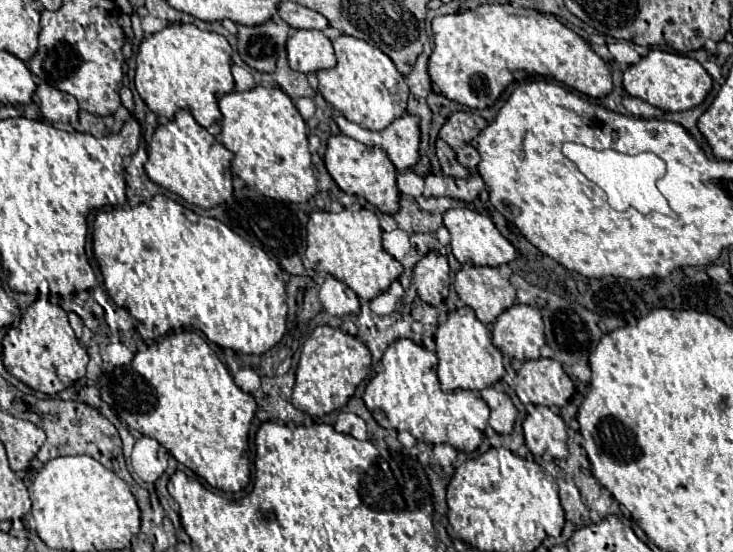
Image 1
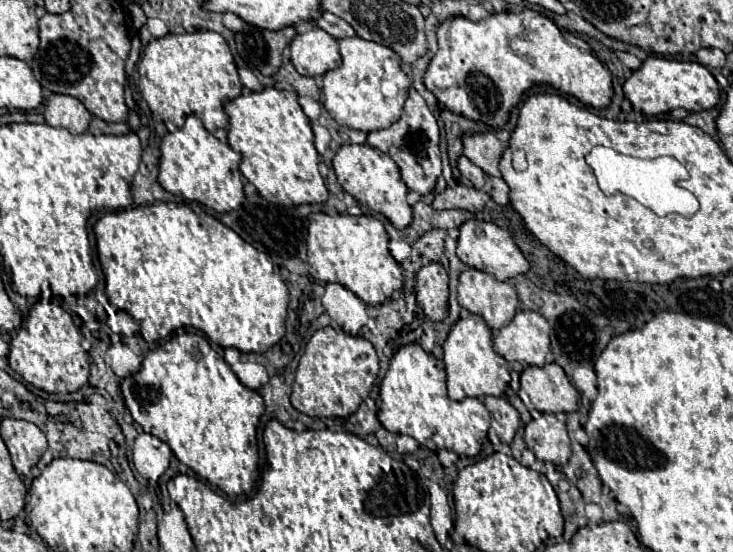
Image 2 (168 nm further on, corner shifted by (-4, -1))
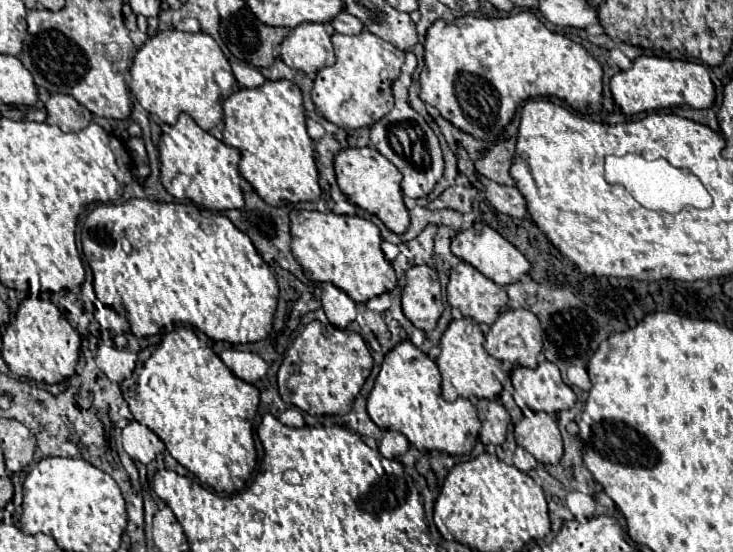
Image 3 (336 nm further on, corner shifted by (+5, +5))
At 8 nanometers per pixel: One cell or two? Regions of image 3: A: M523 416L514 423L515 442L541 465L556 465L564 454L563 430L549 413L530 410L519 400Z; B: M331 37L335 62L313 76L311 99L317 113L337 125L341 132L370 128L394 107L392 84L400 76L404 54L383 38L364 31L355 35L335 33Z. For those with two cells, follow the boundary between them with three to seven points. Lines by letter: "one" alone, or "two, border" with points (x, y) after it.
A: one
B: one

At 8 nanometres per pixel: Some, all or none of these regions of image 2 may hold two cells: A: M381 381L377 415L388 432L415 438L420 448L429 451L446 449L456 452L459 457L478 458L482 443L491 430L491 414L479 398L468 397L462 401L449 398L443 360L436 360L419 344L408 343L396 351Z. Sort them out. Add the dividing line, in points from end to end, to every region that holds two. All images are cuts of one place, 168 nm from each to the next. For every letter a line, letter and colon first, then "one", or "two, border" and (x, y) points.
A: one

